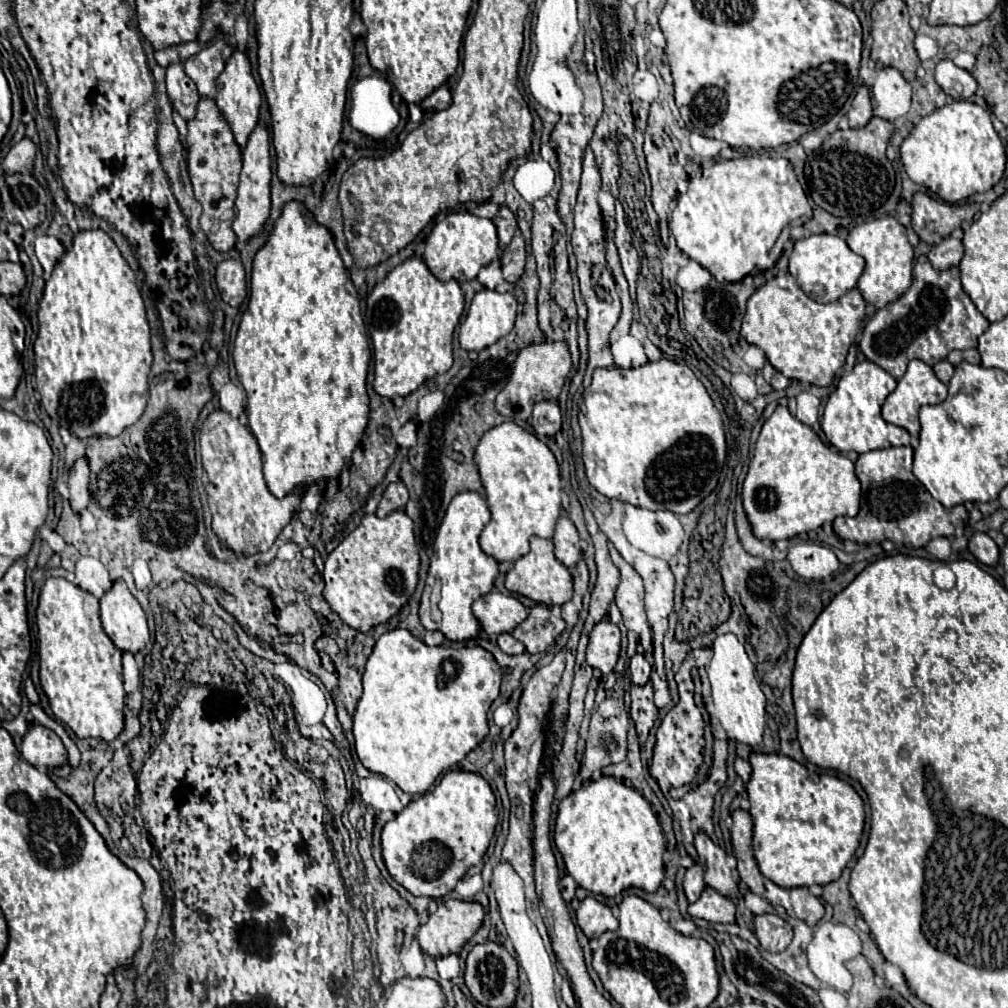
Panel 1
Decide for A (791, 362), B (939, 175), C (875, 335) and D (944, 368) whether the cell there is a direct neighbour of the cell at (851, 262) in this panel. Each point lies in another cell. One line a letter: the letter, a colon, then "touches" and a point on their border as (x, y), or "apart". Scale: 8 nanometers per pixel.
A: touches (815, 299)
B: apart
C: apart
D: apart

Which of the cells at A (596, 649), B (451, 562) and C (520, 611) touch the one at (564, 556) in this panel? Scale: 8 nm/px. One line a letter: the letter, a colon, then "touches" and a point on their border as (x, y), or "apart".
A: apart
B: apart
C: apart

